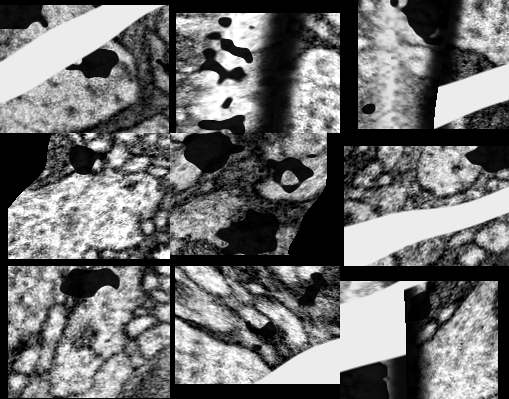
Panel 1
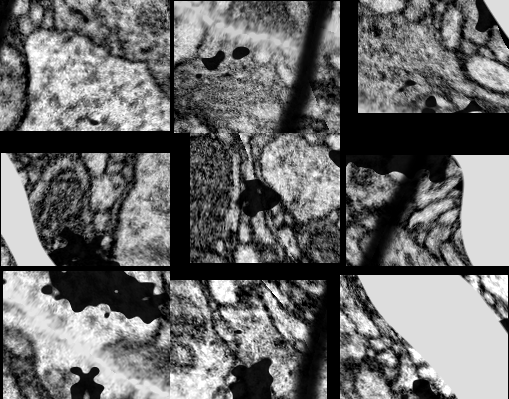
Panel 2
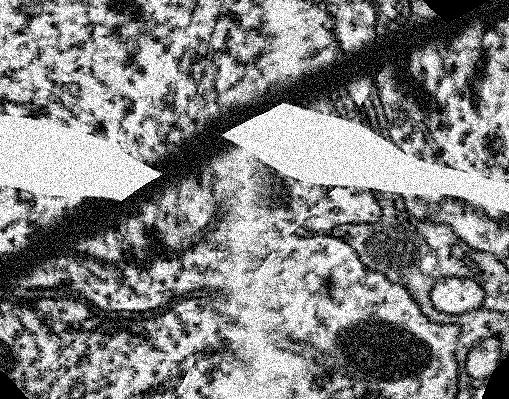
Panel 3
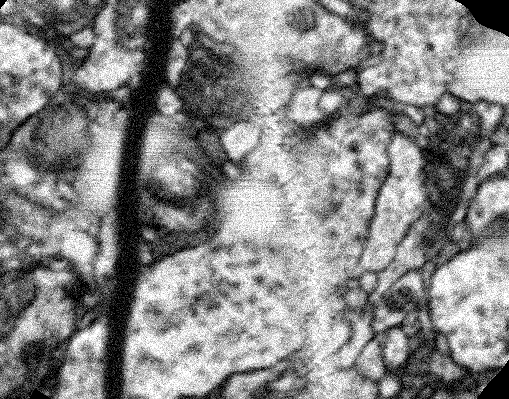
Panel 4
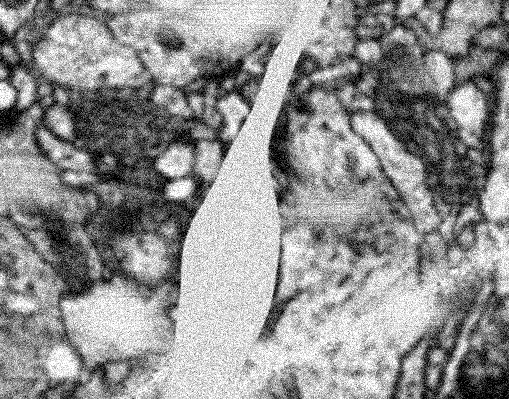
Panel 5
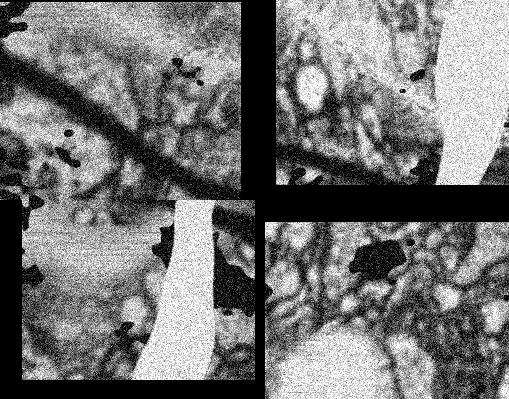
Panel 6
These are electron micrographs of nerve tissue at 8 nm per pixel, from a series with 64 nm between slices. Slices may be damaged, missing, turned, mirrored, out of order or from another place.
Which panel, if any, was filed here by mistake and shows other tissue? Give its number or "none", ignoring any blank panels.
3

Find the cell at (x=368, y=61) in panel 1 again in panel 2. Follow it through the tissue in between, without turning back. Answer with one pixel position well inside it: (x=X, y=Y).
(x=351, y=252)

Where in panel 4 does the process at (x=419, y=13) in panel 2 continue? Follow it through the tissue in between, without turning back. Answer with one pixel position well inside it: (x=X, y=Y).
(x=369, y=363)

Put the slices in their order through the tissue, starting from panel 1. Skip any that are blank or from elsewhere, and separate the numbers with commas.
1, 4, 5, 6, 2

